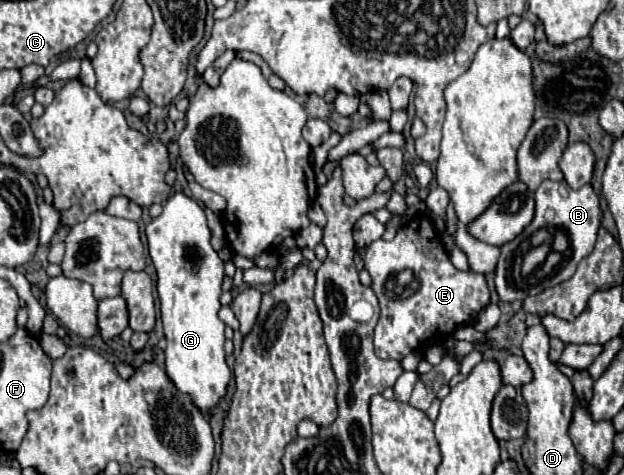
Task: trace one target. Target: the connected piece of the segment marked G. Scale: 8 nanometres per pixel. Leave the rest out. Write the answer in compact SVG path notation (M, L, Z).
M174 192L166 200L162 214L146 226L146 238L158 272L156 290L168 340L166 374L182 394L190 396L200 412L208 414L230 384L230 368L224 358L224 322L218 318L224 262L210 246L204 208L184 192Z

